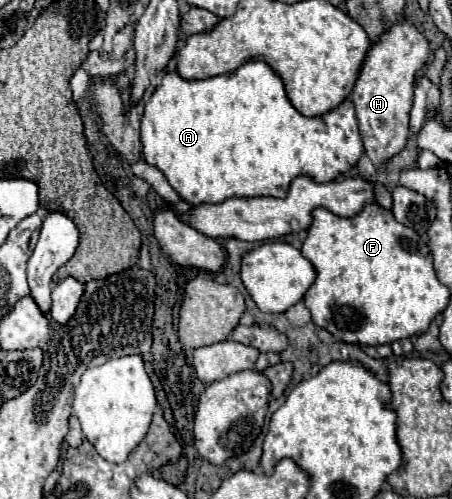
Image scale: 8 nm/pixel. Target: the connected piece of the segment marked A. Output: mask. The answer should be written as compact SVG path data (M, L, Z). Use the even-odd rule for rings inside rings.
M262 60L206 80L184 80L176 70L168 70L142 116L146 162L162 170L190 206L242 196L284 198L296 176L330 182L350 170L362 152L352 100L324 116L306 118L292 108L282 78Z

